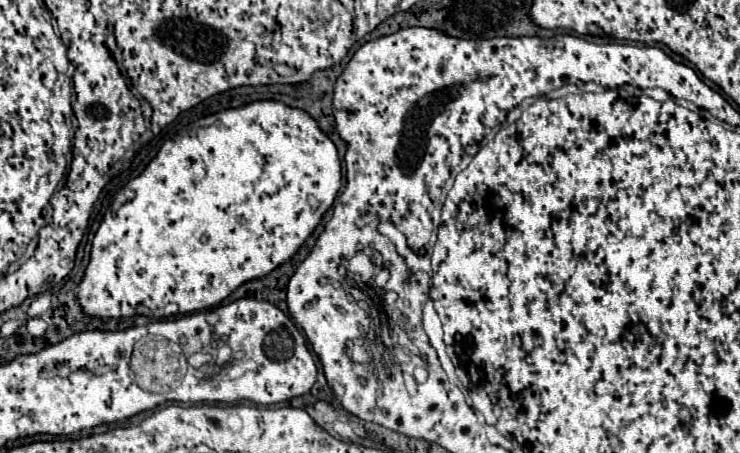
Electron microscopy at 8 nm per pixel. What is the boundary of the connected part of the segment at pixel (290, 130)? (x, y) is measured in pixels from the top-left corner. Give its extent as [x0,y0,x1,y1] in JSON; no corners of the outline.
[78,102,342,318]

